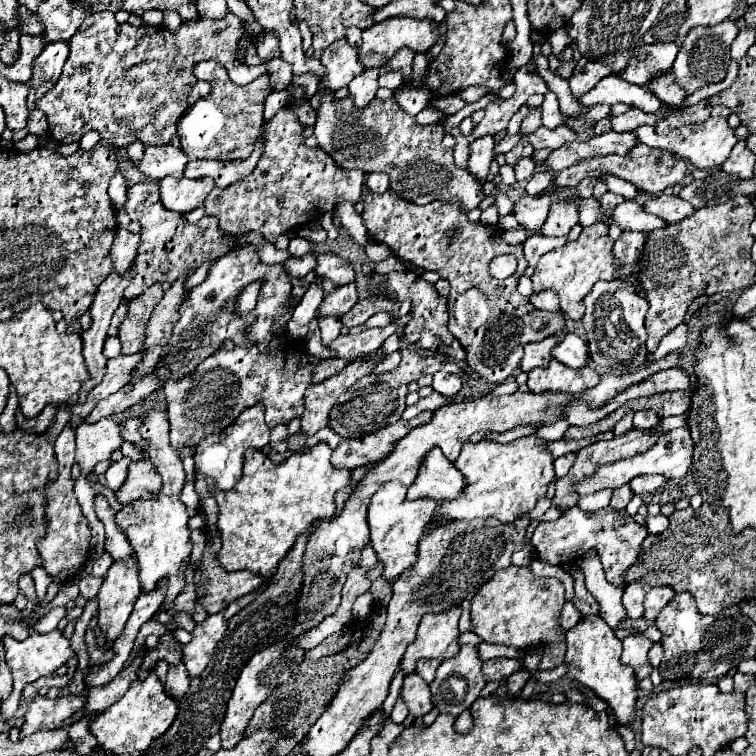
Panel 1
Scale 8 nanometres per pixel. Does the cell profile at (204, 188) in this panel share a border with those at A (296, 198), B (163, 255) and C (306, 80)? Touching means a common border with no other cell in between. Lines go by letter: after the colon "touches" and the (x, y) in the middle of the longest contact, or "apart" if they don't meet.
A: touches (207, 194)
B: touches (163, 203)
C: apart

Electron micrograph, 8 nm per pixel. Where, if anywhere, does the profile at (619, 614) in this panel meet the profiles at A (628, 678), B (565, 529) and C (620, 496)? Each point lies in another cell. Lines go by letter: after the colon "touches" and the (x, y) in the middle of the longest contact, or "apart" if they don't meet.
A: touches (605, 621)
B: touches (601, 566)
C: apart

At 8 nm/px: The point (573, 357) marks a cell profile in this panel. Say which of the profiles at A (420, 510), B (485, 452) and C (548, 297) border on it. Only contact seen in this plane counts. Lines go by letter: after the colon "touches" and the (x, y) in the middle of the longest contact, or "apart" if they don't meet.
A: apart
B: apart
C: apart

